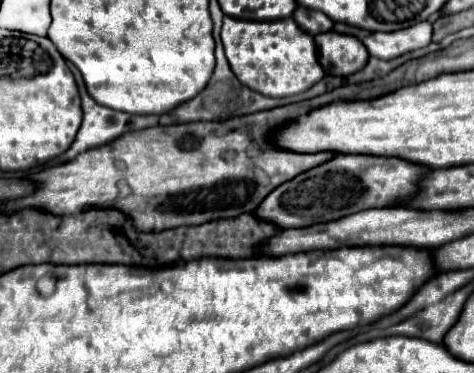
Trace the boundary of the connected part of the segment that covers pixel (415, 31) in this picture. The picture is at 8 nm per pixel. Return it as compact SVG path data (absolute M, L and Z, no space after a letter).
M428 21L416 23L408 29L400 29L394 33L376 33L376 31L364 31L360 27L352 27L346 23L336 23L334 29L338 33L354 35L358 37L370 51L370 55L378 59L394 59L408 51L422 49L432 39L432 25Z

